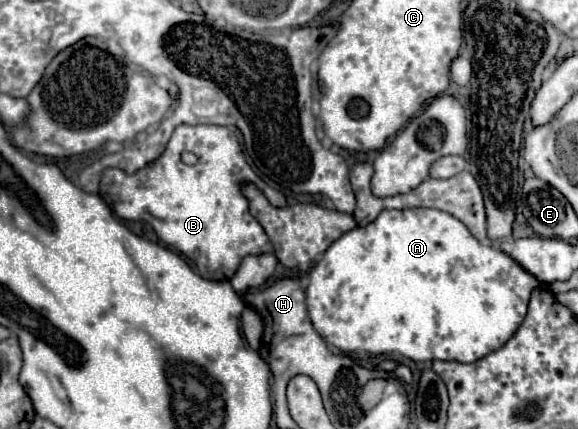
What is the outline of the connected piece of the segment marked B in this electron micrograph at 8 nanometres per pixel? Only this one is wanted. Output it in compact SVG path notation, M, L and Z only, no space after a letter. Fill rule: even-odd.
M199 124L199 126L177 126L163 156L153 162L151 166L139 170L137 174L129 176L125 172L121 172L119 168L107 168L103 172L103 178L101 178L101 198L111 206L111 210L123 218L123 220L147 220L155 234L171 248L179 250L181 254L185 254L187 258L191 258L195 264L197 264L197 270L203 278L207 280L229 280L241 258L247 255L258 255L265 252L273 252L273 246L263 230L263 226L249 214L249 208L247 208L247 200L245 196L241 196L241 190L239 190L239 180L249 180L253 182L269 200L271 206L275 208L285 208L287 202L285 202L285 196L277 190L273 190L271 186L267 186L253 170L251 166L245 162L243 158L243 152L241 152L241 146L237 142L237 136L235 132L231 132L227 126L213 126L213 124ZM185 150L191 150L199 162L195 166L187 166L181 162L181 154Z

